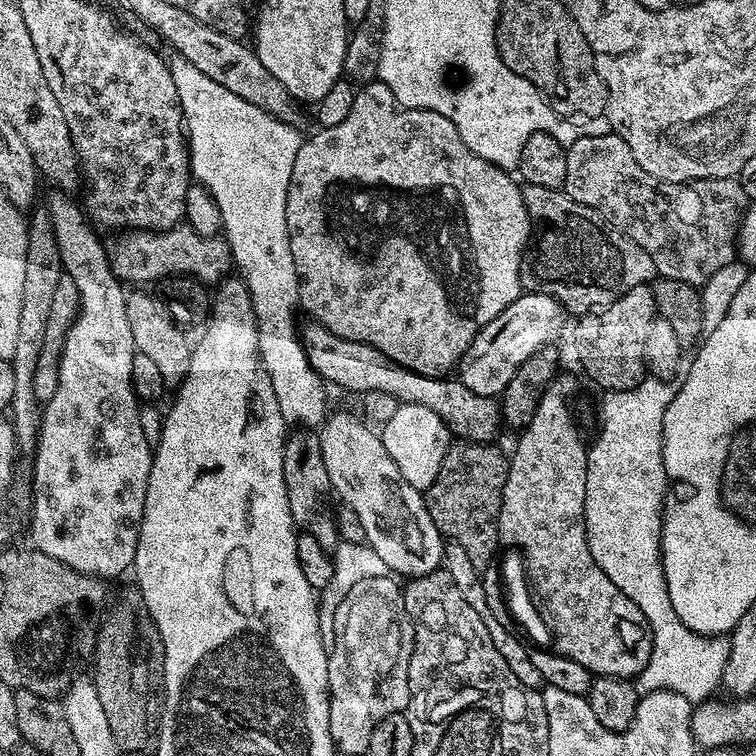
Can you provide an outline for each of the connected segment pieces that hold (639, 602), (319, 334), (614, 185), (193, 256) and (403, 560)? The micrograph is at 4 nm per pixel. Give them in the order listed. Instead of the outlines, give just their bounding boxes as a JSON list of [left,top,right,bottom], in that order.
[[584,378,728,706],[302,322,501,442],[562,135,750,286],[110,226,233,286],[318,412,446,578]]

